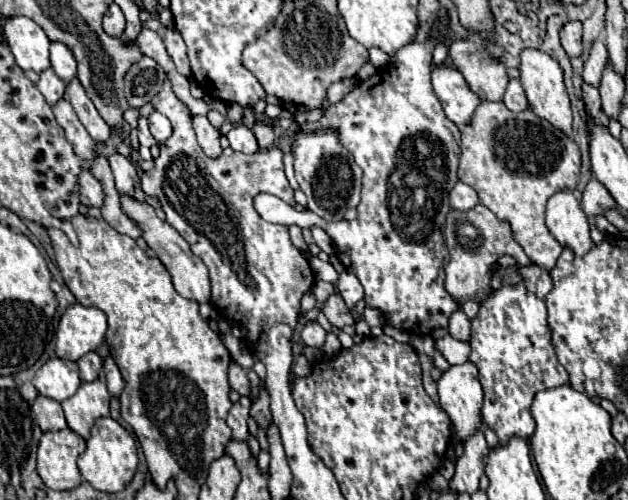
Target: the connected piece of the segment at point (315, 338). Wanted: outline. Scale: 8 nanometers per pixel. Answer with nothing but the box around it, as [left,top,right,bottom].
[301,322,325,348]

